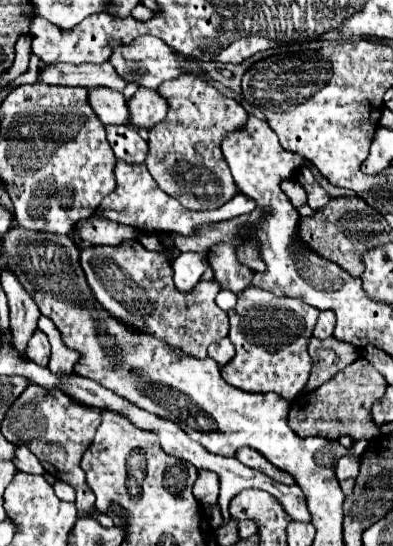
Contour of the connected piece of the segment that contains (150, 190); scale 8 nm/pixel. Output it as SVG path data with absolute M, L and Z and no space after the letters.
M118 161L116 163L116 189L102 201L102 205L94 211L94 215L104 217L104 219L134 219L134 227L142 233L170 233L172 231L172 233L180 233L184 237L190 237L204 225L228 221L238 215L252 213L256 207L258 205L254 203L254 199L238 193L230 203L226 203L214 211L200 211L200 213L190 211L190 209L178 205L176 199L166 195L156 185L152 175L148 173L148 169L144 169L142 165L128 165L124 161Z

